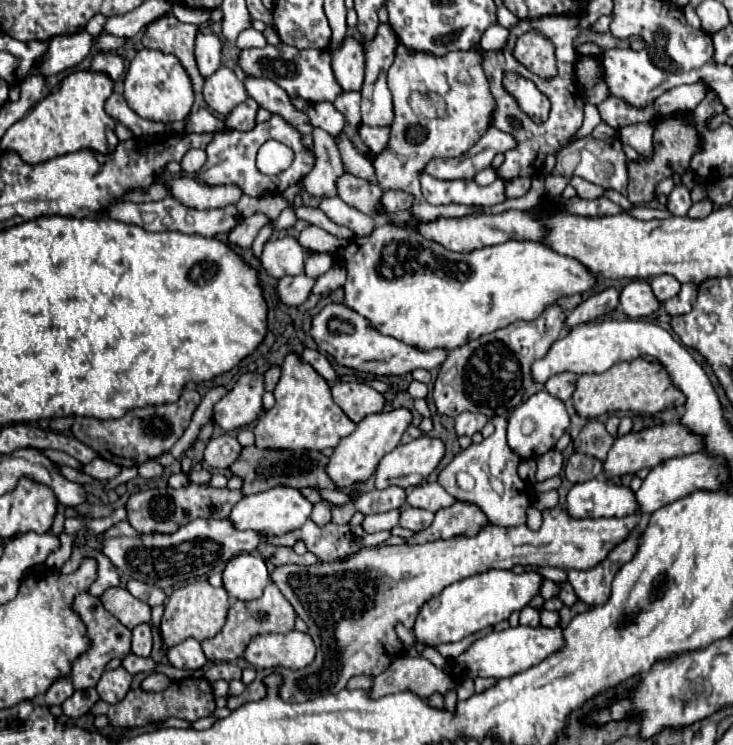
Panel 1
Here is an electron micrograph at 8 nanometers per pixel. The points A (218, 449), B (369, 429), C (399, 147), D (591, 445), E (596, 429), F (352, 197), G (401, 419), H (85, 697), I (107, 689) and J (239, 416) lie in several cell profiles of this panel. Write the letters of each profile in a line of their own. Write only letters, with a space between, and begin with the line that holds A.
A
B G
C
D E
F
H
I
J

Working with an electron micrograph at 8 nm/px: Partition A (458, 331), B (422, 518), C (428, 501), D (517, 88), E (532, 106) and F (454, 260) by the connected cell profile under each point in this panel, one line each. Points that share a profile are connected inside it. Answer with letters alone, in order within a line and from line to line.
A F
B
C
D E

